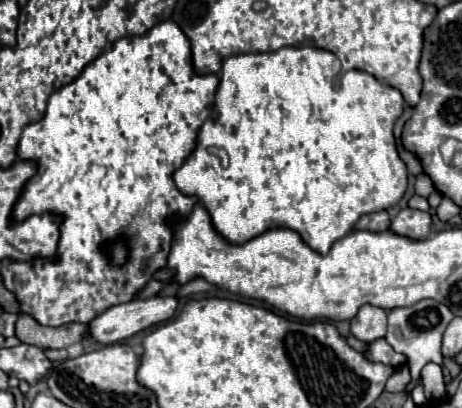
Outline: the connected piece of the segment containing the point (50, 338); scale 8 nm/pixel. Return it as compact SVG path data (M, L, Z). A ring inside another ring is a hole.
M19 314L17 336L25 344L35 344L39 348L67 348L75 342L83 342L89 328L85 324L71 323L59 328L39 324L27 314Z

